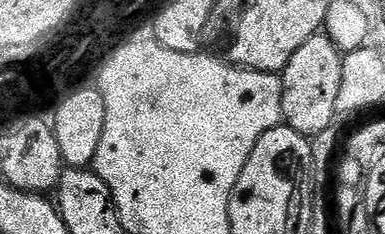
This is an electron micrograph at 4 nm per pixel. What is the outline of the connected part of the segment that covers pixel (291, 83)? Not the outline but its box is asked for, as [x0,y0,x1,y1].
[281,34,344,138]

